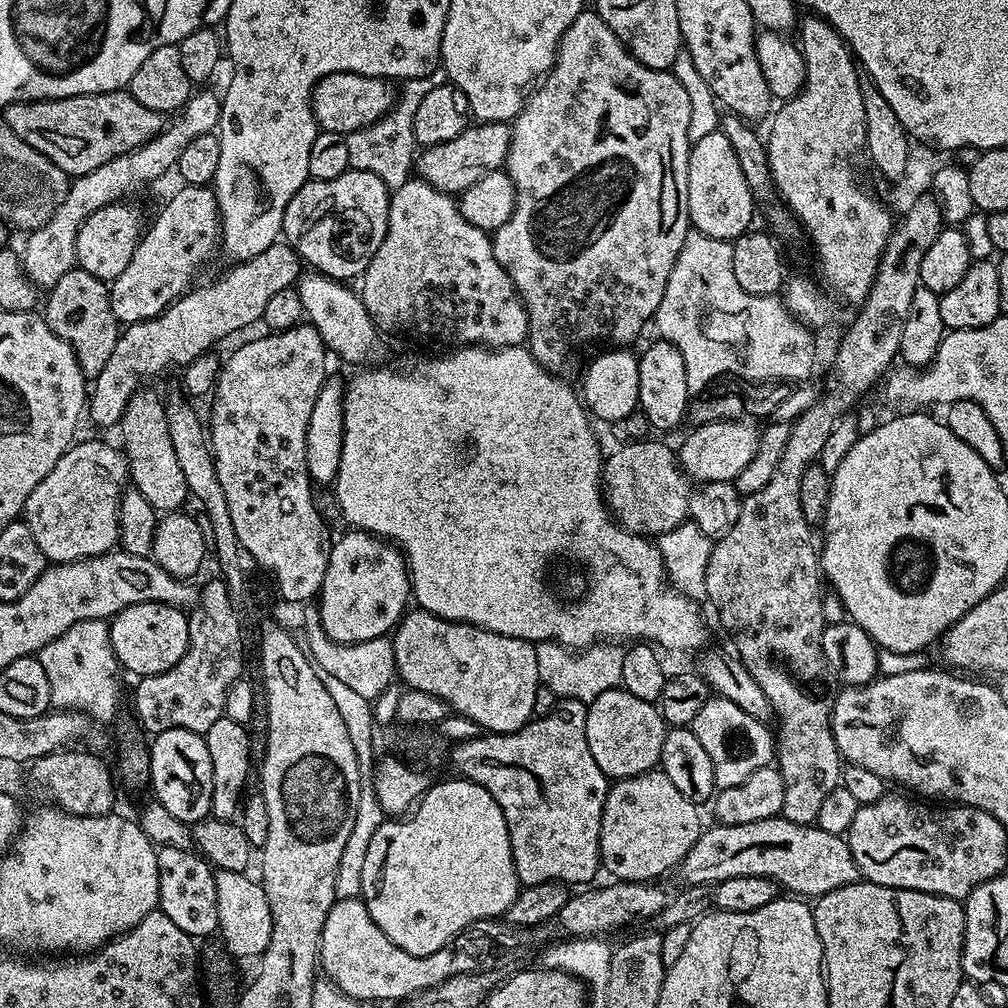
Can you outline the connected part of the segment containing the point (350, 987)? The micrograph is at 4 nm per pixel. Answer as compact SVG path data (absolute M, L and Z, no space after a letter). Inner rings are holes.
M340 898L333 904L326 918L326 926L320 939L319 967L323 975L331 980L341 992L350 998L367 1000L400 1000L406 1002L422 990L430 990L458 974L487 972L495 969L499 960L511 952L524 948L532 940L533 929L517 928L501 919L479 920L459 934L446 946L434 950L434 954L406 954L402 946L394 946L382 930L370 918L363 899Z

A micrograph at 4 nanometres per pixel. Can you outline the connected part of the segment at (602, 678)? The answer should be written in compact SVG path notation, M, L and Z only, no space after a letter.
M540 642L535 645L538 658L538 674L541 685L548 688L556 698L591 702L606 690L621 687L622 658L625 649L616 642L592 644L583 650L569 650L562 644Z

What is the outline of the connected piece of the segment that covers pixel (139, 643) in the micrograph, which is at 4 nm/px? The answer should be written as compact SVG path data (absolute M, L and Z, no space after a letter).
M135 604L110 620L110 638L121 669L143 678L169 672L188 648L188 617L170 604Z

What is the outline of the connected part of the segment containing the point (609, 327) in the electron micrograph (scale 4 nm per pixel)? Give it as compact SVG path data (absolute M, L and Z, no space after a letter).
M595 10L580 12L578 18L574 18L574 22L570 22L566 34L562 34L562 38L560 39L560 49L556 52L556 61L552 63L552 69L539 81L539 84L535 91L525 99L524 107L521 108L519 114L516 115L516 119L511 121L510 124L512 141L508 147L506 171L509 178L512 179L512 183L516 185L516 205L507 222L505 222L502 227L496 229L492 236L492 249L494 250L494 258L502 266L502 270L506 270L506 274L512 280L512 285L516 287L516 292L519 294L520 300L524 303L524 309L528 311L528 339L526 341L528 351L531 352L532 357L534 357L543 368L548 369L548 371L553 374L560 374L563 373L564 363L572 356L572 348L580 348L583 344L604 344L600 346L631 345L628 343L643 330L644 323L646 323L647 320L649 323L649 321L655 317L658 306L662 302L662 294L666 294L666 282L670 278L670 270L674 270L674 262L678 258L678 252L682 250L682 242L686 242L686 238L690 231L688 195L686 194L686 182L688 181L688 150L690 147L688 138L688 131L690 130L690 98L686 94L686 90L683 89L682 82L678 82L678 78L674 78L671 71L654 70L650 66L638 62L638 58L631 56L628 52L628 47L614 34L614 30L610 30L610 26L606 26L606 22L602 22L602 18Z

